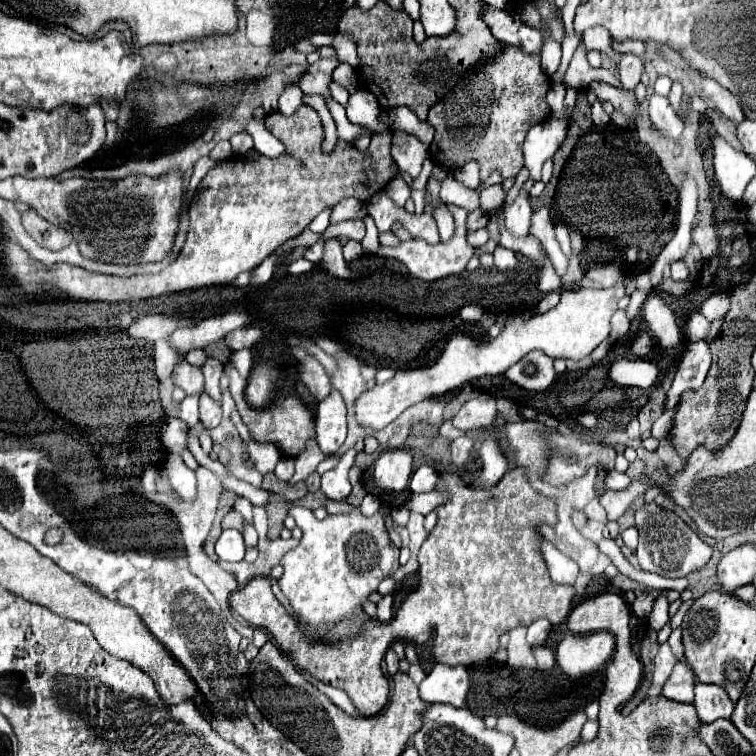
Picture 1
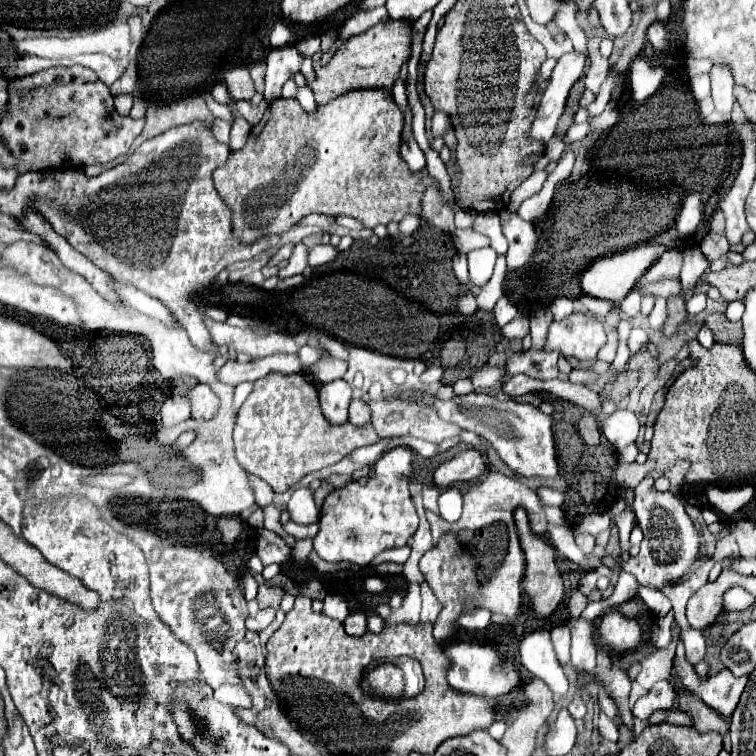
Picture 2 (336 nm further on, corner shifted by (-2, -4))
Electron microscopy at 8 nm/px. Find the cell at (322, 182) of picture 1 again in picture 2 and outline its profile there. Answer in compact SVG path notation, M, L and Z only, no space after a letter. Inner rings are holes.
M362 88L362 90L352 90L348 94L342 94L338 96L336 100L330 100L328 104L322 104L318 106L316 112L306 112L302 110L302 106L298 104L298 100L294 98L278 98L274 102L270 102L268 110L264 112L262 120L250 130L250 136L248 136L248 142L242 150L238 152L230 152L228 160L224 166L216 168L214 170L214 186L218 190L218 194L222 196L222 200L234 208L234 232L236 232L236 238L240 238L242 242L250 244L254 240L258 240L260 236L266 236L266 234L282 234L286 230L290 230L294 224L298 224L304 216L316 212L316 214L326 214L326 216L338 216L338 214L344 214L344 216L350 216L350 218L356 218L362 222L364 228L374 228L378 224L384 224L388 226L390 222L400 222L406 214L414 214L414 216L420 216L422 212L422 196L426 192L428 186L432 186L436 182L436 178L432 178L428 174L428 170L420 170L420 172L412 172L408 168L408 164L404 164L398 156L398 146L400 146L400 128L402 128L402 122L404 122L404 116L402 116L402 110L398 108L398 104L394 102L394 96L392 92L384 90L384 88Z

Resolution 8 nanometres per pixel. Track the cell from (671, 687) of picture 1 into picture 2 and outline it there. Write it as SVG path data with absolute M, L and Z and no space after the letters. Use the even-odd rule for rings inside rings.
M666 680L656 682L648 694L644 694L642 698L638 698L638 702L632 708L632 714L640 720L650 718L656 710L668 710L672 706L674 700L674 686Z

